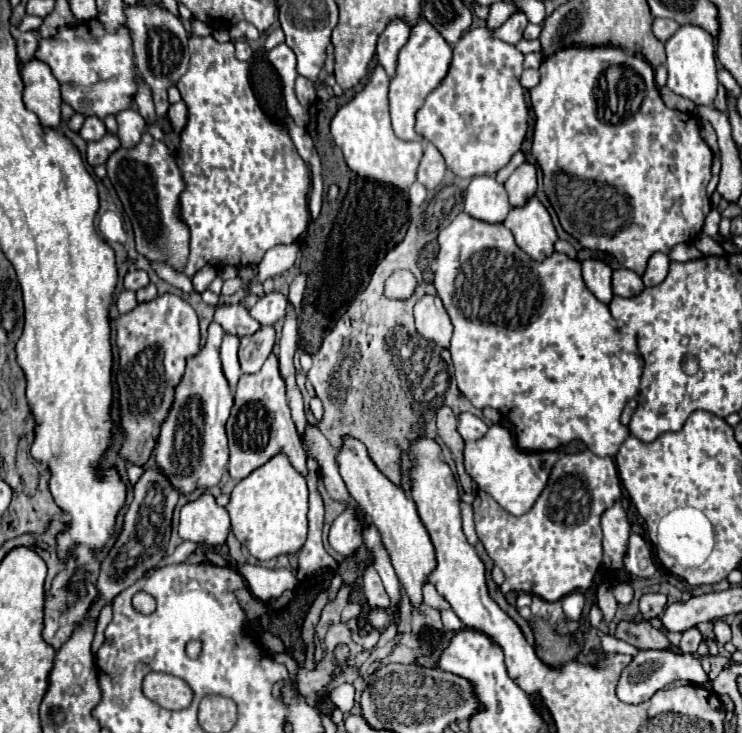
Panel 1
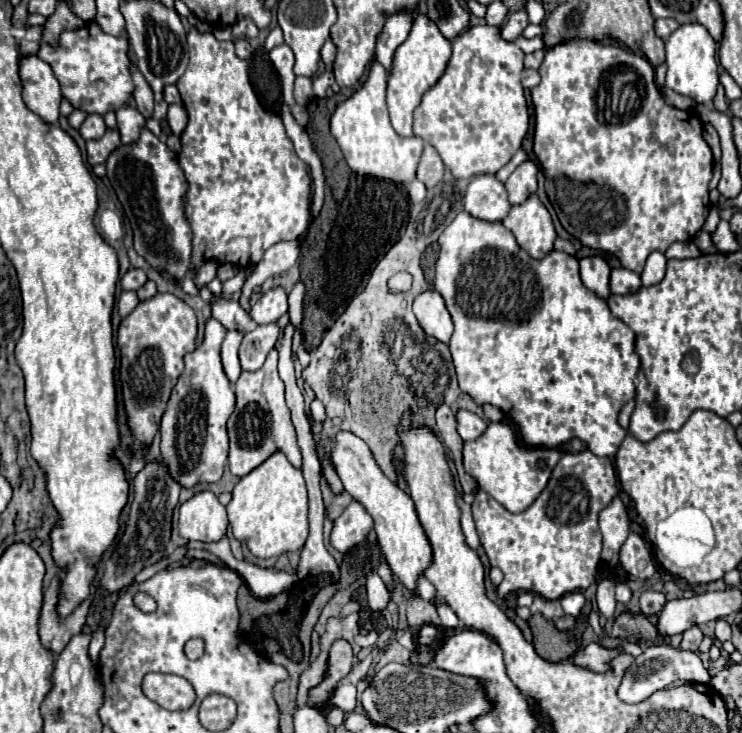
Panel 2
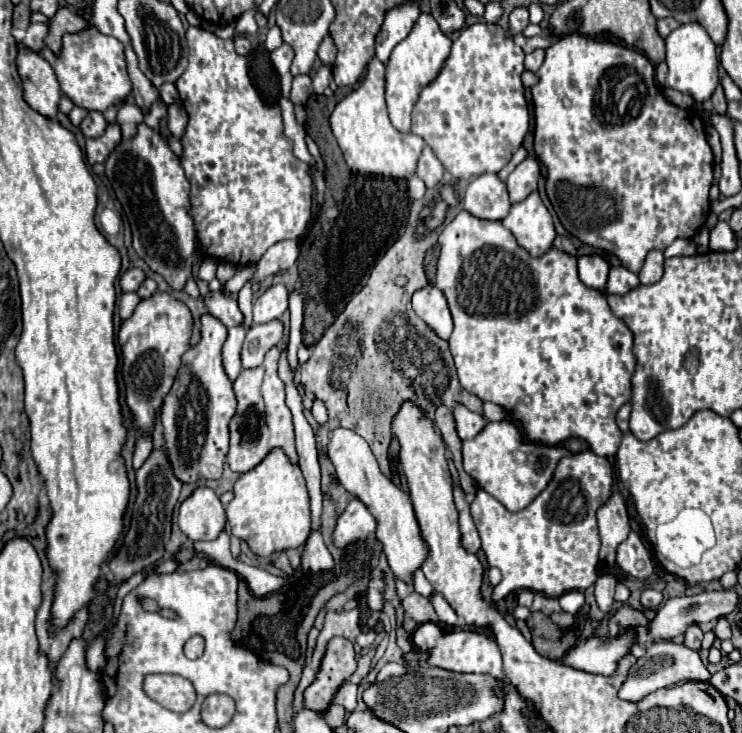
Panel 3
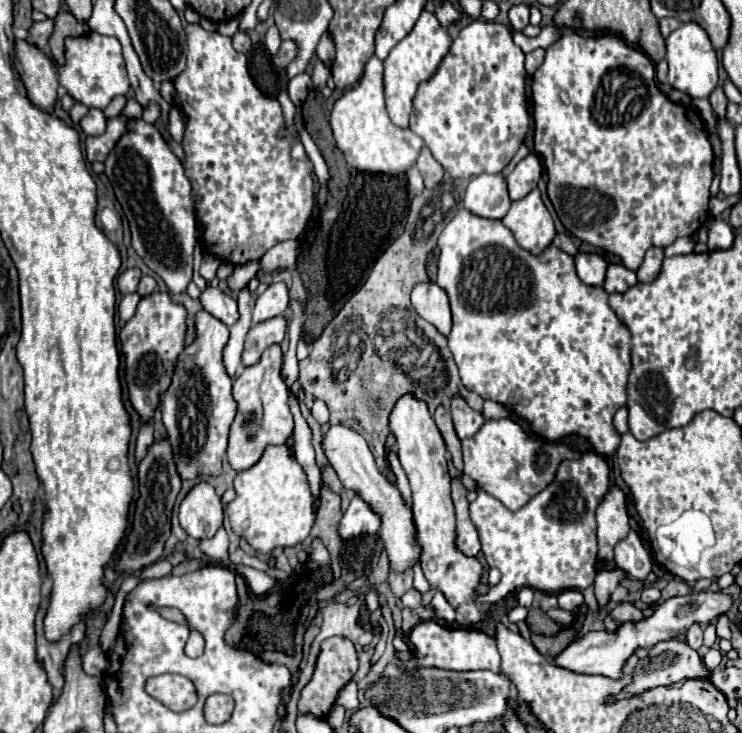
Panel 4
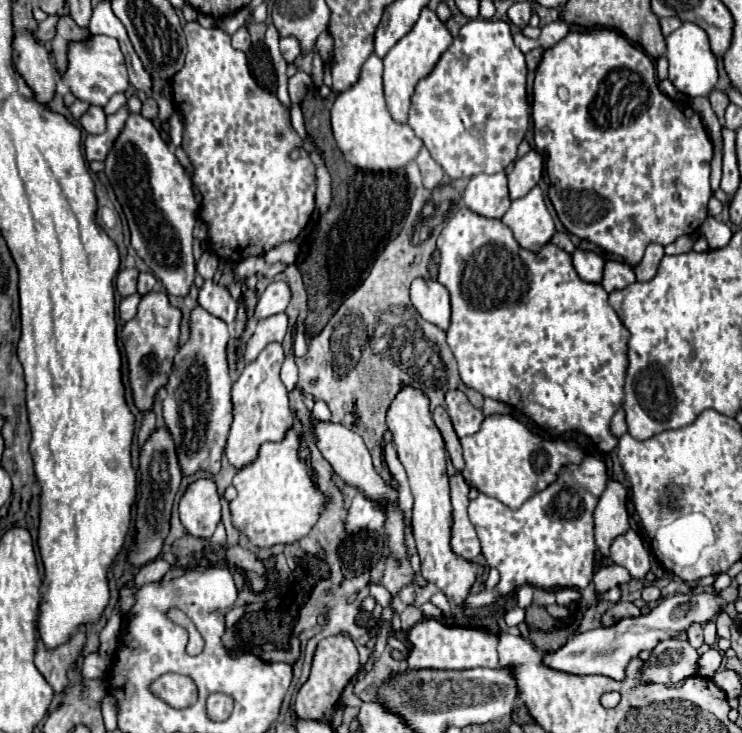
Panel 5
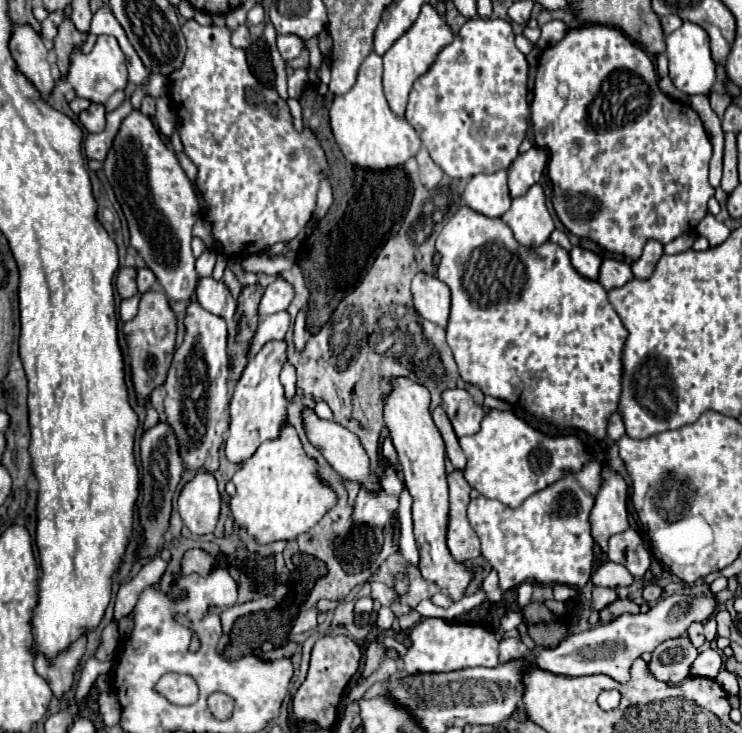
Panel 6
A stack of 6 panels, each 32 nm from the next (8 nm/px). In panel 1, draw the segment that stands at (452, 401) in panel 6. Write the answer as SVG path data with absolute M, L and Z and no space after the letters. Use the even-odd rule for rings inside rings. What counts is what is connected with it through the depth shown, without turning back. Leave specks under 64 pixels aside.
M462 412L458 416L458 432L466 442L478 440L484 436L484 432L488 432L488 424L470 412Z

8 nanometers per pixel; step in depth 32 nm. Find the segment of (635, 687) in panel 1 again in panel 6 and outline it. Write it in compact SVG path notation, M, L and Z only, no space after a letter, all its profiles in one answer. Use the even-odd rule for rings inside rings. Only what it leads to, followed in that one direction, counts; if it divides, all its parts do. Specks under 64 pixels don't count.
M688 636L676 640L666 640L652 652L652 662L648 664L650 672L668 684L678 684L690 676L690 666L696 660L698 652L692 646Z

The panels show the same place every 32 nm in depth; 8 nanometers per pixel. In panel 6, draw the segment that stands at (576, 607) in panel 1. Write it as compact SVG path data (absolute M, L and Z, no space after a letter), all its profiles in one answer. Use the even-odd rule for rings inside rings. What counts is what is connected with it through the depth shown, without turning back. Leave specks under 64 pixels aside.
M554 584L554 598L560 602L566 602L568 598L576 596L576 588L572 586L564 586L564 584Z

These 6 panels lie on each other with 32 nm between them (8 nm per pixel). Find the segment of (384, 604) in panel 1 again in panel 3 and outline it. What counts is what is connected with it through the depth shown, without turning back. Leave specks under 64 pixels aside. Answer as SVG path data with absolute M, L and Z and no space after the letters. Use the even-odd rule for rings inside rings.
M370 588L366 600L368 600L368 608L370 608L370 610L382 610L384 600L382 600L382 594L380 594L378 588Z

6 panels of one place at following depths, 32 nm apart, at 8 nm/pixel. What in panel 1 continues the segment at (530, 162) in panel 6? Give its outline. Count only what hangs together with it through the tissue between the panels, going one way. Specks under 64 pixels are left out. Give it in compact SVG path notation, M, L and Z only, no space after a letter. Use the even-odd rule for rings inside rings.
M530 162L520 164L510 174L510 178L504 182L504 186L506 186L506 192L510 196L512 206L524 204L536 192L536 166Z

